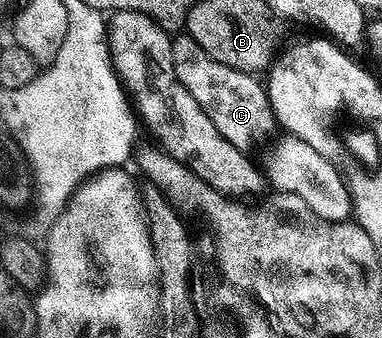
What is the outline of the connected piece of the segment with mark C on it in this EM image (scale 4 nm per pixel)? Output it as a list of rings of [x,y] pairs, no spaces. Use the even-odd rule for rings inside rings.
[[[188,33],[176,34],[172,47],[177,77],[192,94],[193,101],[197,101],[213,125],[217,125],[221,137],[225,137],[229,145],[250,152],[254,143],[265,142],[277,130],[271,98],[258,74],[242,72],[214,60]]]

